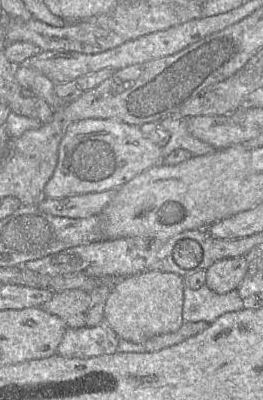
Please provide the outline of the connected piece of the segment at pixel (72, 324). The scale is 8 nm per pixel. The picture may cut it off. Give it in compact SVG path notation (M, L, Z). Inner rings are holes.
M74 289L53 293L42 309L61 318L68 327L77 329L86 326L88 306L89 294Z

